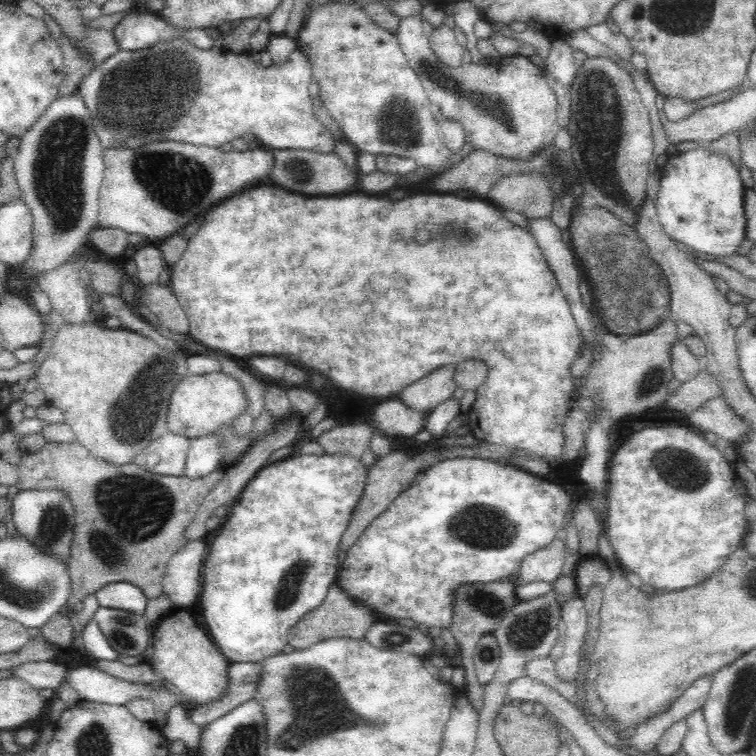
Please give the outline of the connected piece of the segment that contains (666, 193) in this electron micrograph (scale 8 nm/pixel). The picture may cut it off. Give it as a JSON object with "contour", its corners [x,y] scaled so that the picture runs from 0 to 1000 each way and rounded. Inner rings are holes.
{"contour":[[[933,192],[888,204],[873,225],[874,239],[866,266],[878,308],[903,321],[906,329],[917,328],[922,337],[935,341],[976,337],[981,320],[987,317],[983,272],[987,247],[979,237],[978,221],[959,204],[939,201]]]}

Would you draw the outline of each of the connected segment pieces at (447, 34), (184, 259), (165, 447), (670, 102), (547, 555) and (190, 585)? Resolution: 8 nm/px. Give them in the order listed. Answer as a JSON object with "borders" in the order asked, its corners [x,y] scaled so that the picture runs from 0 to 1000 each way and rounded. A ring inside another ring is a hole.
{"borders":[[[[586,30],[567,45],[567,61],[579,79],[590,87],[606,90],[611,86],[615,62],[603,52],[601,40]]],[[[341,246],[311,255],[278,278],[270,286],[267,299],[250,316],[243,337],[226,352],[226,384],[250,423],[251,444],[274,460],[294,463],[323,476],[331,471],[389,471],[392,479],[421,489],[426,497],[434,497],[440,508],[481,524],[526,521],[536,511],[582,484],[632,475],[643,480],[644,496],[631,513],[630,528],[618,545],[620,571],[631,582],[657,591],[694,595],[724,611],[741,606],[746,593],[743,566],[763,505],[754,499],[754,484],[766,471],[771,450],[735,365],[702,308],[667,288],[665,280],[651,269],[638,263],[604,262],[598,255],[552,257],[525,266],[509,258],[484,255],[451,259],[413,261],[373,247]]],[[[222,570],[181,601],[176,612],[204,627],[241,630],[250,597],[250,581]]],[[[979,114],[968,116],[968,119],[959,119],[958,122],[950,122],[950,124],[940,124],[934,130],[925,130],[923,132],[909,134],[897,128],[881,128],[877,139],[877,147],[882,153],[884,160],[894,161],[894,159],[902,159],[902,156],[910,156],[915,148],[921,146],[955,135],[967,127],[975,126],[976,120],[983,116]]],[[[734,712],[725,722],[696,734],[688,745],[681,770],[735,770],[743,762],[741,755],[746,746],[746,728],[746,717]]],[[[269,713],[249,716],[237,725],[222,742],[216,786],[233,802],[254,802],[265,788],[265,762],[275,730]]]]}

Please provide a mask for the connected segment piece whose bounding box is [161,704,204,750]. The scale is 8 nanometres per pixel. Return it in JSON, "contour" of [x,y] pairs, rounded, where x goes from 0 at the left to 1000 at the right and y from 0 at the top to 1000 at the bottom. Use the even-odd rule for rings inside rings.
{"contour":[[[233,931],[225,939],[222,955],[213,967],[222,981],[241,980],[251,992],[263,992],[266,971],[270,963],[251,954],[247,935]]]}

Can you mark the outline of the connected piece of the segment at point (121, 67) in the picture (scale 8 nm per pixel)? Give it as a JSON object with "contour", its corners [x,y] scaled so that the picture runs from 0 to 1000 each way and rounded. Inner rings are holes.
{"contour":[[[230,52],[209,54],[197,65],[159,65],[124,87],[104,111],[102,122],[116,144],[122,169],[132,184],[136,198],[156,193],[183,196],[196,188],[217,185],[291,194],[331,175],[352,197],[405,197],[435,202],[442,198],[443,185],[415,152],[414,128],[407,120],[410,111],[411,85],[394,63],[381,74],[378,83],[349,89],[331,79],[328,69],[310,70],[284,61],[270,66],[243,52]]]}

